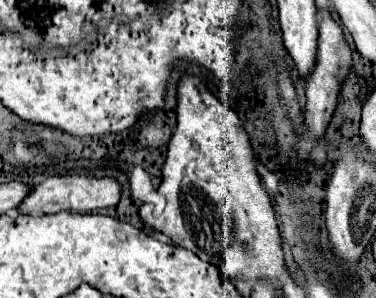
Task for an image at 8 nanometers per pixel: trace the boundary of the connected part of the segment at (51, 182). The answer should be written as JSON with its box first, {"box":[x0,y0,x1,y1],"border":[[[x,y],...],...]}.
{"box":[16,175,120,215],"border":[[[54,175],[44,179],[40,185],[36,185],[28,197],[16,207],[18,213],[26,215],[48,215],[58,211],[76,211],[76,213],[88,213],[94,209],[114,207],[120,199],[120,185],[114,179],[108,177],[80,177],[80,175]]]}

